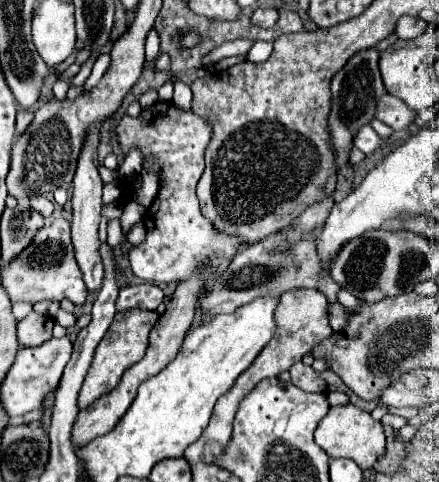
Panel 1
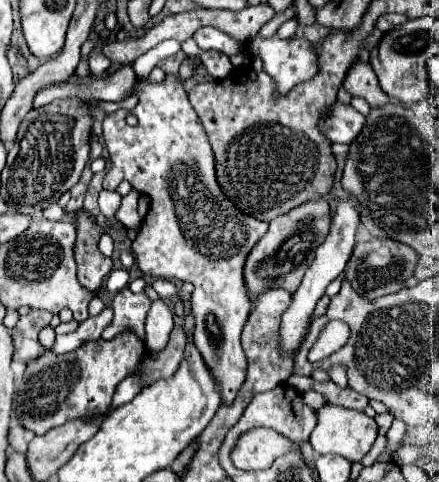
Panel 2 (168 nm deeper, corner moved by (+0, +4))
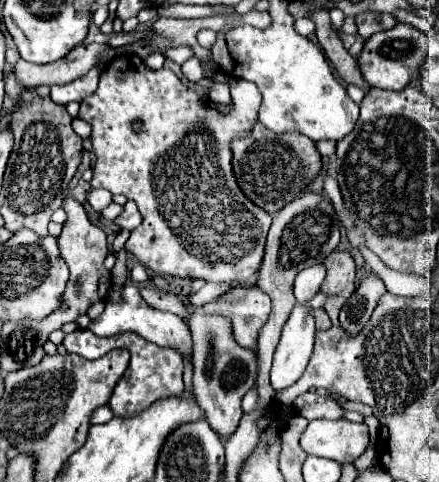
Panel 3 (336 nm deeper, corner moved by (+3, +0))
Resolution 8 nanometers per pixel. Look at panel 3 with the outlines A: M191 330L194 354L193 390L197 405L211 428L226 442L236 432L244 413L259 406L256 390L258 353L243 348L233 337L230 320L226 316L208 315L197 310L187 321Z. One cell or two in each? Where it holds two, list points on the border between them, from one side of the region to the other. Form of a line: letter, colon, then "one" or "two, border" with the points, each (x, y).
A: two, border (255, 387), (251, 387), (241, 399), (241, 409), (244, 412)

